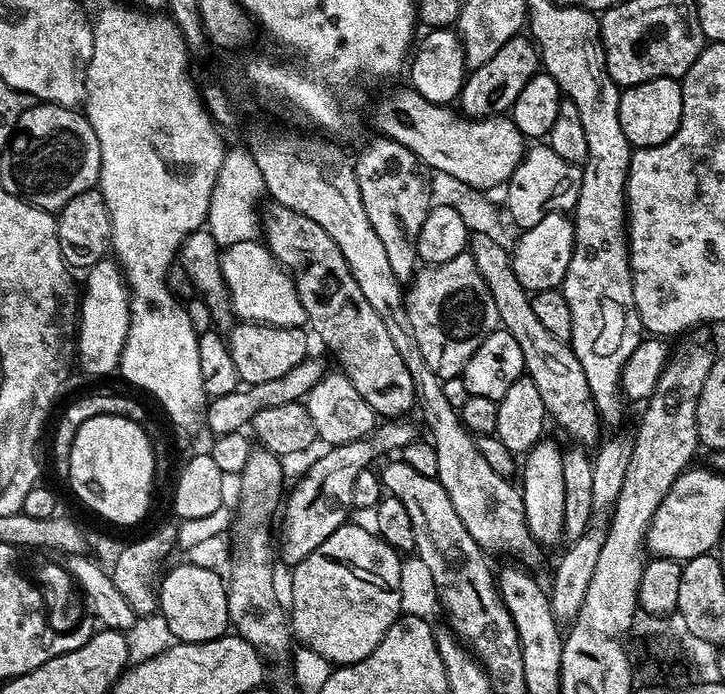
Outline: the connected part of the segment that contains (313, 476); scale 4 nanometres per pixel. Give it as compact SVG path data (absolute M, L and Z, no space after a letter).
M364 438L355 440L354 442L344 443L344 444L336 444L331 445L324 454L320 455L306 470L303 474L302 478L297 482L296 486L293 488L284 508L284 520L282 522L282 528L280 530L282 534L282 544L280 546L280 552L278 548L278 554L280 554L287 565L288 568L296 567L301 564L302 561L306 559L310 554L314 552L334 532L334 530L341 527L341 525L347 523L349 521L350 516L348 516L349 512L352 512L353 509L353 496L352 491L354 489L354 481L356 480L356 476L360 474L360 472L364 469L367 469L374 461L376 456L372 452L372 448L368 448L368 441Z

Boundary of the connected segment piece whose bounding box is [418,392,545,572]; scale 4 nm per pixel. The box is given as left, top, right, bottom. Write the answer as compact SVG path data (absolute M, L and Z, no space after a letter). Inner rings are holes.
M432 392L432 396L418 400L418 408L422 410L436 451L436 478L450 495L450 502L470 536L485 553L511 553L525 569L538 572L544 564L545 549L530 534L521 489L487 465L486 458L477 448L475 437L461 423L459 411L447 401L446 394Z

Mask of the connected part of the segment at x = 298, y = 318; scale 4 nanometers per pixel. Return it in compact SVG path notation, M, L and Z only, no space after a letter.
M259 239L225 247L220 265L233 313L241 321L272 324L275 328L299 328L307 321L308 315L306 310L302 310L295 279L288 269L273 258L272 251Z

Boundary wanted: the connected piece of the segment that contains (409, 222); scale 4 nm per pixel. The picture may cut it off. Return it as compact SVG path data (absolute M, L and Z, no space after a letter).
M377 135L354 160L358 190L370 225L389 255L390 267L401 282L411 281L418 268L416 236L430 209L428 180L419 157L398 141Z

